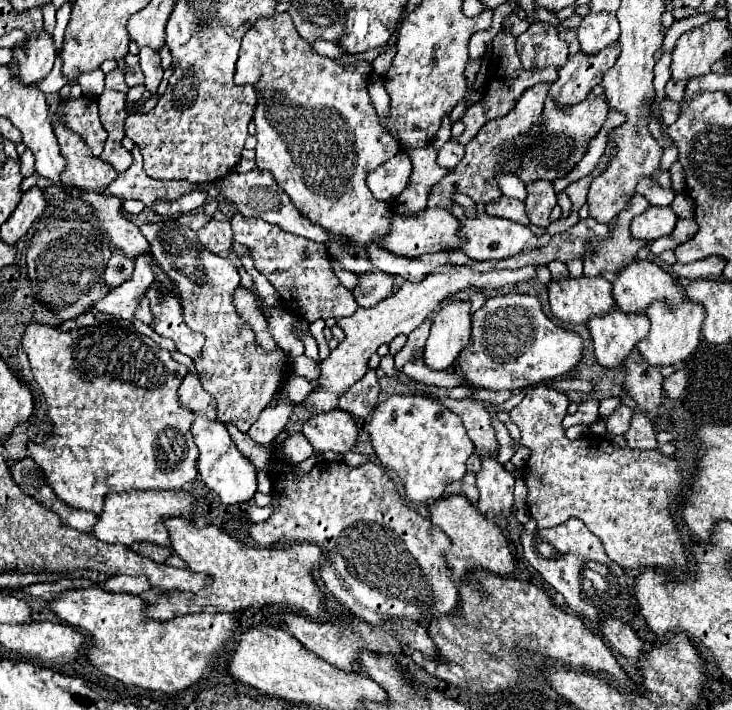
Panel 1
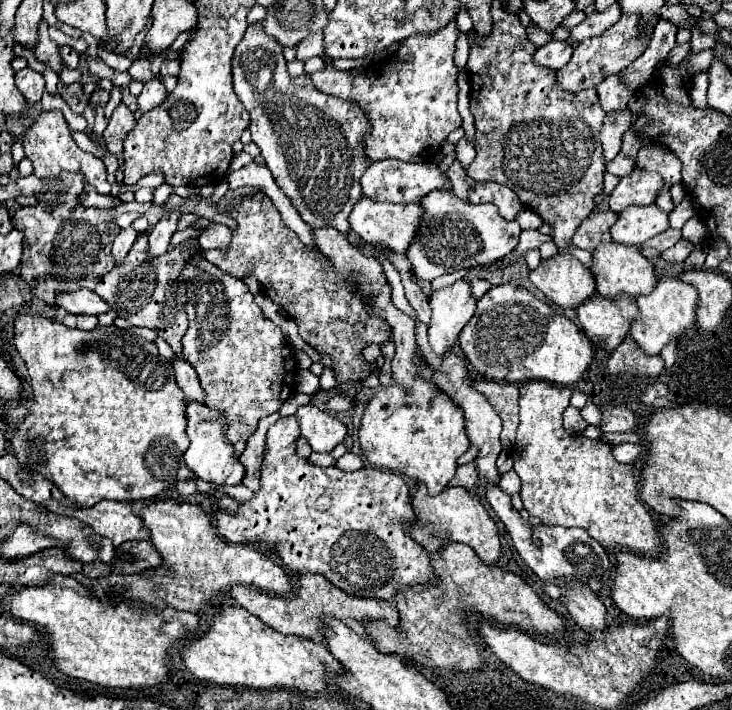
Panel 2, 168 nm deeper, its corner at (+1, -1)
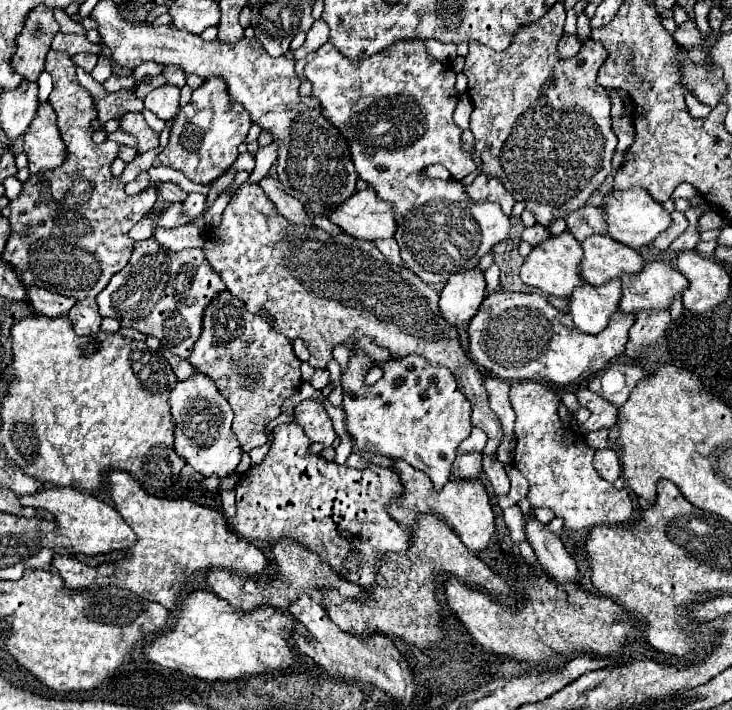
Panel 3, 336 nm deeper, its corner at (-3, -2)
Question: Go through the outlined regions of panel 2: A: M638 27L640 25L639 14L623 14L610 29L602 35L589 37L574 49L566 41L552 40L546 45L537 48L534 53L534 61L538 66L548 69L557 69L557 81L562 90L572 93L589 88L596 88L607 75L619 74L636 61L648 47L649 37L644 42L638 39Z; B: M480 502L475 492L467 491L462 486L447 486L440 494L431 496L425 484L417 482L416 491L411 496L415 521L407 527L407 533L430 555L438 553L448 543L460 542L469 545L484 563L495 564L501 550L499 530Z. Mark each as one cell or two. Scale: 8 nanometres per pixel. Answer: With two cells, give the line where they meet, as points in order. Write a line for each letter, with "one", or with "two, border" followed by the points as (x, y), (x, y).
A: two, border (574, 49), (571, 52), (569, 63), (558, 70)
B: one

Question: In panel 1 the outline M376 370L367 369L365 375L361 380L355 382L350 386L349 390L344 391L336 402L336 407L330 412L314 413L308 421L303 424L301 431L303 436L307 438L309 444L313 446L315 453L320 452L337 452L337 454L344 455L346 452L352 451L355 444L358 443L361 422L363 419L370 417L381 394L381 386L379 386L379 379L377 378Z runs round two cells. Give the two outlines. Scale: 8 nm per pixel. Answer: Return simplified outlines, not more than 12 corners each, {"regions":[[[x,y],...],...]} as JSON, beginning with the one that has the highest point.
{"regions":[[[376,370],[340,395],[336,408],[359,423],[370,417],[381,394]],[[336,408],[314,413],[301,431],[315,453],[344,455],[361,424]]]}

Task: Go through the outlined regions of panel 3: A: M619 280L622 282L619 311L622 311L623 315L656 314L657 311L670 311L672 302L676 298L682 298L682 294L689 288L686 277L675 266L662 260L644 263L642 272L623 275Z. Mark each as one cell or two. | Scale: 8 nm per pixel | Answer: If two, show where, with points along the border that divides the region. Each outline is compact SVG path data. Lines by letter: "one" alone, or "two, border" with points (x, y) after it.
A: one

